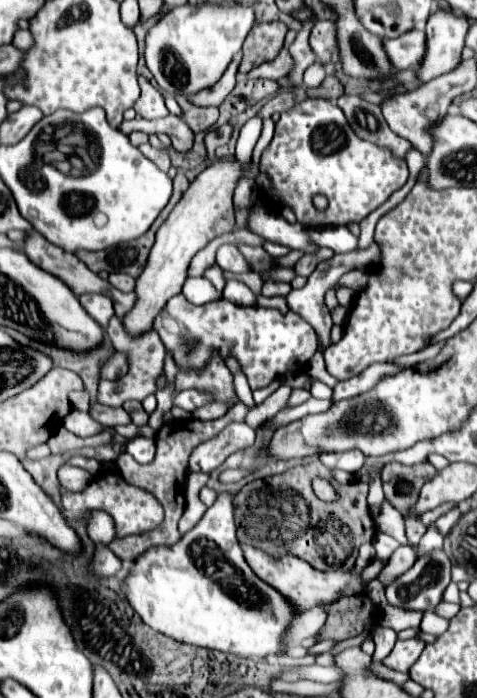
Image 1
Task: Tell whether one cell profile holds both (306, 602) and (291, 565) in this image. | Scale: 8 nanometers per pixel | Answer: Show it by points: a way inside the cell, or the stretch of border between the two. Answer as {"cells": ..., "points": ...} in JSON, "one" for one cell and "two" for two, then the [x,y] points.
{"cells":"one","points":[[305,582]]}

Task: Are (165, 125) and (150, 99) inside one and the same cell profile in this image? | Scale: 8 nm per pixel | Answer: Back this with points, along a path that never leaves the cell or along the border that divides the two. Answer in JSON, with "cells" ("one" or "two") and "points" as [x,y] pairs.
{"cells":"two","points":[[138,116],[146,118],[147,120],[158,120],[161,118],[166,118],[170,114]]}

